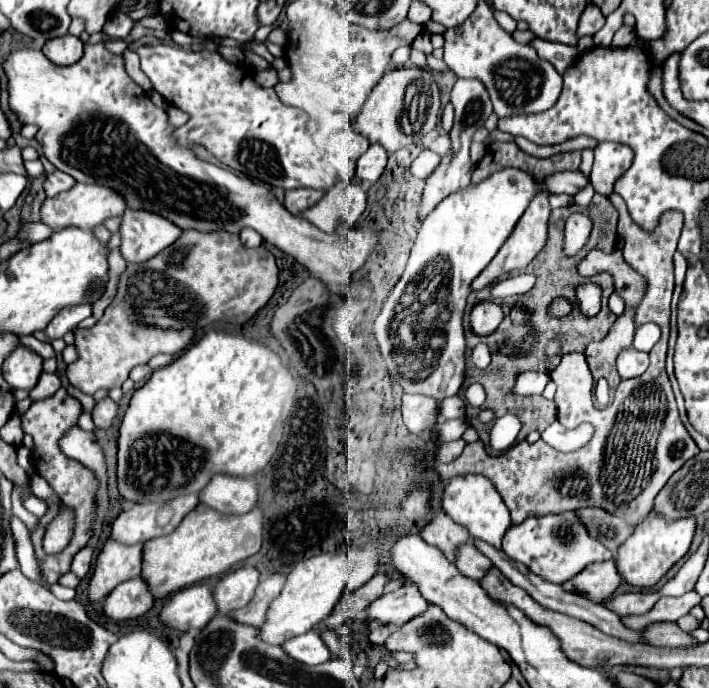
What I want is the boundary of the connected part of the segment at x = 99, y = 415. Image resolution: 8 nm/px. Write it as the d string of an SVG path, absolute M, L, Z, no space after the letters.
M110 397L98 401L92 411L92 419L98 429L108 429L114 423L116 415L118 415L118 405Z

